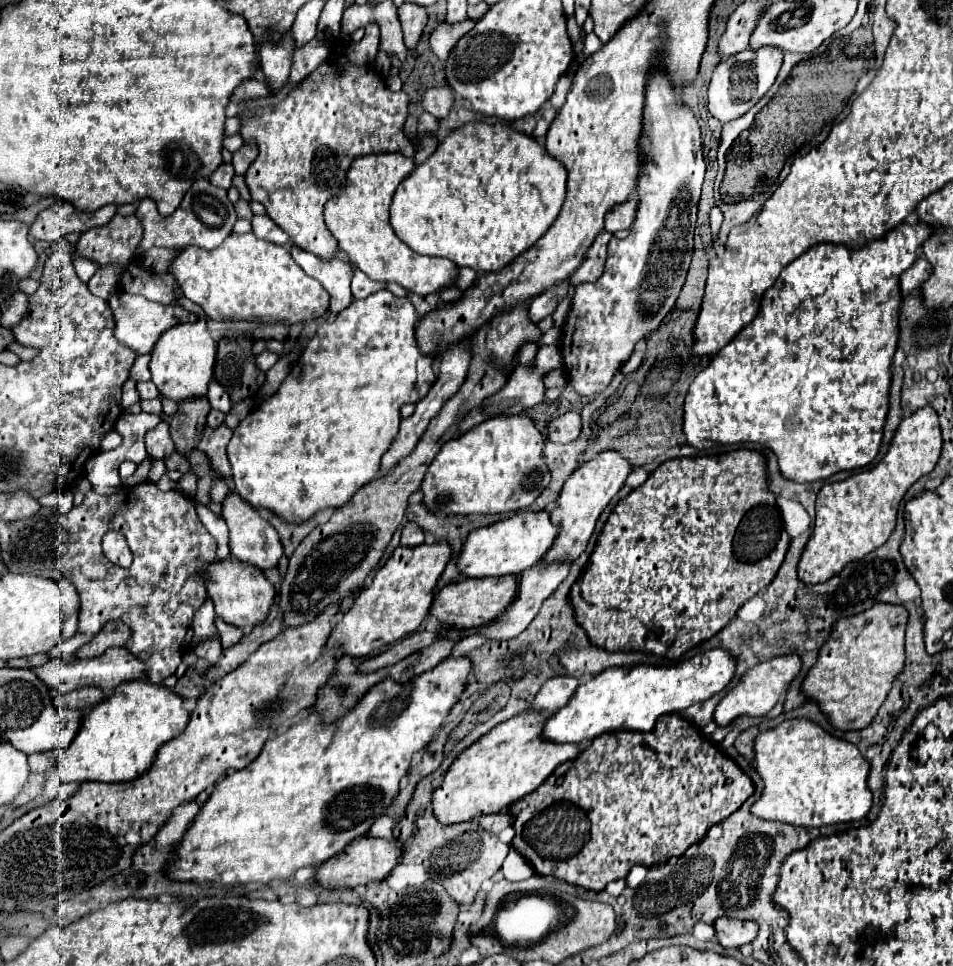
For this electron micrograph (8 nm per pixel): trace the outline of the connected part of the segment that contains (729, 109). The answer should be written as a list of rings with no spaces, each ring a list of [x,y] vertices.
[[[768,47],[758,49],[756,53],[744,51],[744,53],[732,55],[728,59],[722,59],[716,65],[716,69],[712,73],[710,87],[708,87],[708,111],[710,111],[710,115],[718,123],[728,123],[732,119],[742,117],[774,85],[778,71],[780,71],[780,65],[782,65],[780,49],[768,49]]]

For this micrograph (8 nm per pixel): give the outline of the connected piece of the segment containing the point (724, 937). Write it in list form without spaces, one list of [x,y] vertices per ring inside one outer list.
[[[720,917],[714,921],[714,929],[722,947],[740,947],[744,943],[752,943],[752,939],[756,937],[758,925],[752,921]]]

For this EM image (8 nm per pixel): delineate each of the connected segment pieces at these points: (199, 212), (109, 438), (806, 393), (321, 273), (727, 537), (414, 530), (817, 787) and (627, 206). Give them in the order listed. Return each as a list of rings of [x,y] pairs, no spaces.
[[[194,181],[192,189],[184,193],[182,203],[170,217],[162,217],[150,197],[140,199],[140,203],[136,205],[136,217],[140,219],[144,229],[142,241],[136,247],[136,257],[140,257],[142,251],[150,247],[182,249],[184,245],[200,245],[204,249],[214,249],[224,241],[224,237],[232,233],[232,227],[238,219],[234,213],[234,205],[228,199],[228,191],[212,185],[210,181]]]
[[[112,431],[112,433],[106,433],[106,435],[102,437],[102,441],[100,441],[100,449],[102,449],[102,451],[116,449],[116,447],[120,445],[120,441],[122,441],[122,437],[120,437],[116,431]]]
[[[924,223],[916,225],[898,225],[896,229],[888,231],[888,235],[880,237],[880,241],[872,241],[872,245],[864,245],[864,249],[852,251],[848,247],[832,245],[832,243],[820,243],[808,249],[802,257],[792,261],[778,277],[776,285],[770,287],[764,297],[758,315],[750,325],[746,325],[734,339],[728,343],[722,351],[718,351],[706,369],[702,369],[696,379],[692,381],[686,401],[684,401],[684,435],[686,443],[694,449],[710,449],[714,445],[732,445],[732,443],[758,443],[766,449],[770,449],[778,457],[778,469],[784,479],[798,481],[798,483],[810,483],[818,479],[826,479],[838,471],[852,471],[858,467],[868,465],[880,449],[882,441],[882,429],[886,423],[888,413],[888,387],[890,387],[890,365],[898,343],[898,329],[896,329],[896,317],[900,311],[900,287],[898,277],[908,267],[914,265],[918,259],[918,249],[922,247],[922,241],[930,235],[930,227]]]
[[[290,247],[290,255],[294,257],[294,261],[314,279],[318,279],[322,283],[322,287],[328,291],[330,295],[330,311],[332,311],[332,319],[336,317],[336,313],[340,313],[342,309],[348,307],[348,303],[352,301],[352,293],[350,293],[350,279],[352,279],[352,269],[350,263],[340,259],[340,257],[332,257],[332,259],[320,259],[310,251],[304,251],[300,247]]]
[[[734,449],[728,453],[720,453],[720,455],[706,455],[706,457],[694,457],[694,459],[670,459],[666,463],[662,463],[660,467],[656,467],[648,475],[644,485],[630,491],[612,509],[612,513],[596,541],[596,547],[590,555],[588,565],[584,567],[580,579],[576,579],[576,583],[572,585],[572,591],[568,595],[572,609],[574,609],[574,619],[580,623],[580,627],[584,627],[590,643],[604,651],[640,651],[646,655],[678,659],[688,649],[714,637],[722,627],[726,627],[736,617],[736,611],[750,597],[754,597],[760,589],[764,589],[764,587],[768,587],[768,583],[772,583],[772,579],[776,577],[776,573],[784,561],[782,555],[786,553],[788,545],[790,545],[790,537],[788,537],[784,523],[780,519],[780,511],[776,507],[776,497],[768,491],[768,485],[766,485],[766,459],[762,453],[750,451],[750,449]]]
[[[406,523],[402,529],[402,541],[404,547],[416,547],[424,543],[424,531],[416,523]]]
[[[786,719],[780,725],[758,733],[754,739],[754,761],[756,773],[764,783],[760,799],[750,807],[754,817],[800,827],[822,827],[842,821],[860,821],[870,811],[872,793],[868,789],[868,761],[862,757],[856,745],[832,737],[820,725],[808,719]]]
[[[636,197],[612,207],[612,211],[606,215],[606,231],[616,233],[620,229],[630,229],[636,217]]]

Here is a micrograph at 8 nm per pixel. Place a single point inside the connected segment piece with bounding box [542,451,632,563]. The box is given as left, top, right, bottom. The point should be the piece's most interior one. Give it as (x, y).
(589, 489)

